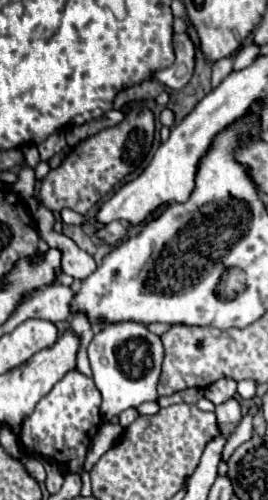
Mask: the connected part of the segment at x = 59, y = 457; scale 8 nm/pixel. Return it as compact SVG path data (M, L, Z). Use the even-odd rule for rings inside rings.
M68 371L48 395L44 395L34 411L22 421L20 441L32 455L42 455L68 473L80 473L92 437L104 423L100 413L100 395L94 381L80 371Z

